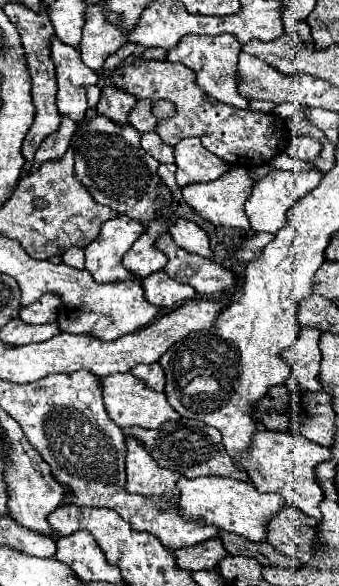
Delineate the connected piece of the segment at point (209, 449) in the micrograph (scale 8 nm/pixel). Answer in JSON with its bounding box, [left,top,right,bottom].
[123,418,249,480]

